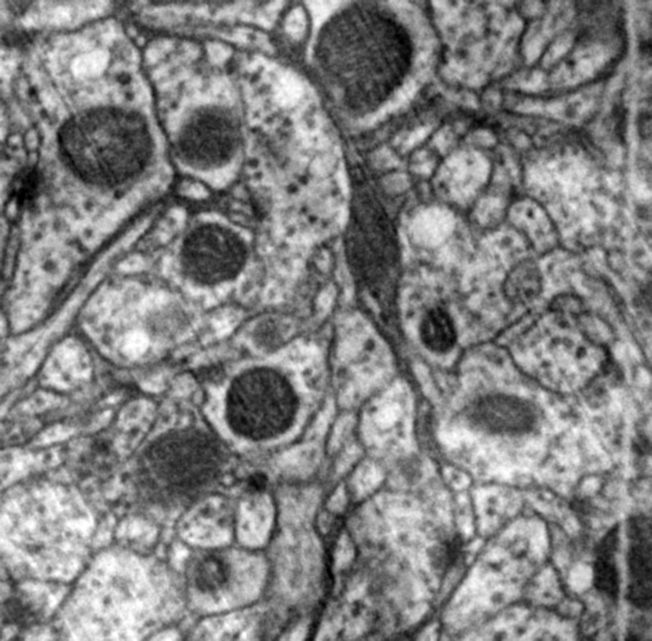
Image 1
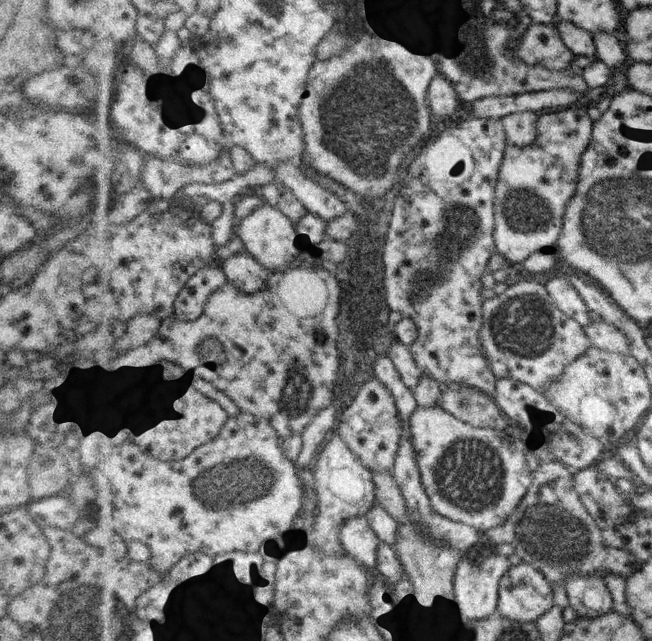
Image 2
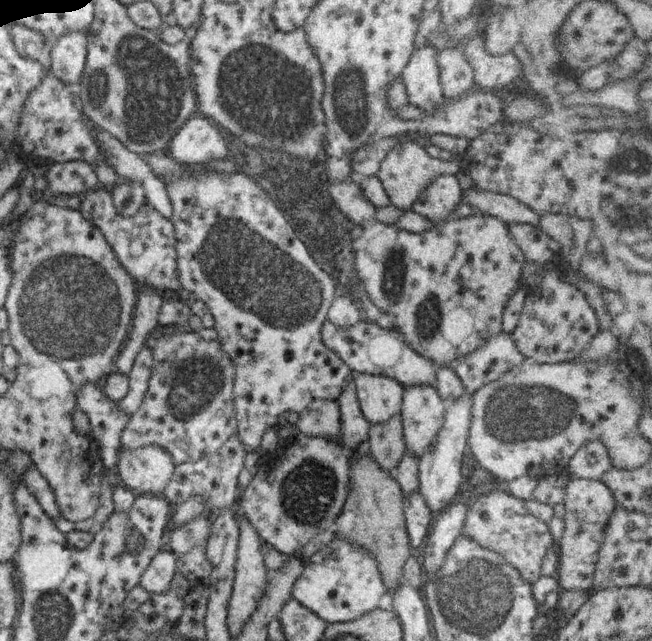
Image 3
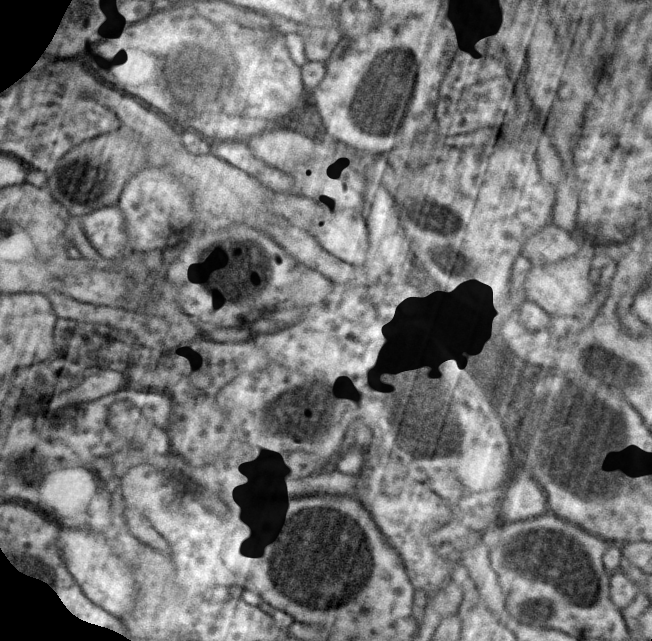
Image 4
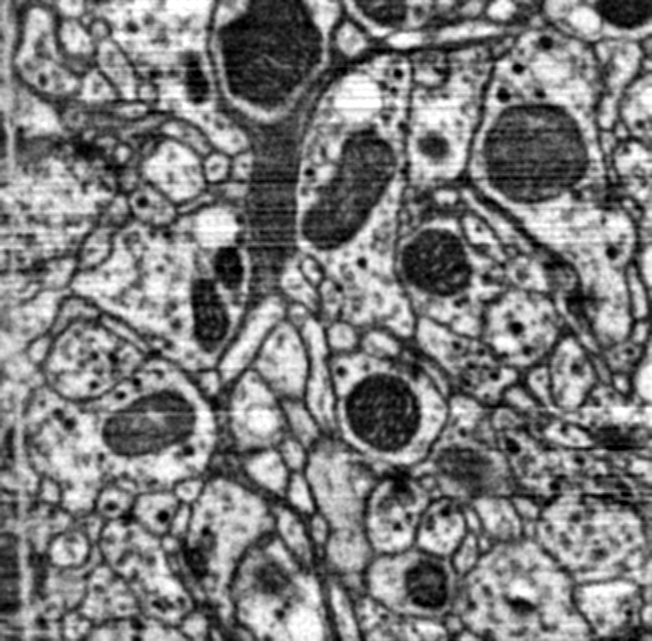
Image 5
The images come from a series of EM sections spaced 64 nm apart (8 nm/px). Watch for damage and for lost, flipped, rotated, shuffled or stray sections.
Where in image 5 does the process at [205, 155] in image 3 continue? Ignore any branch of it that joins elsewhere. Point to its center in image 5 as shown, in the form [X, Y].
[352, 43]

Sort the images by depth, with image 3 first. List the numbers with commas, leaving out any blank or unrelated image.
3, 4, 5, 2, 1

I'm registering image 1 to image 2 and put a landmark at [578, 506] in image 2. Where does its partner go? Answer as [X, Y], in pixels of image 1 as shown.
[153, 434]

